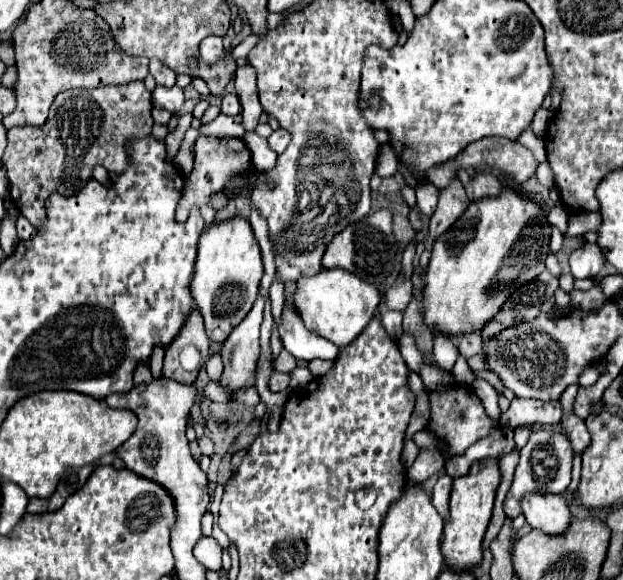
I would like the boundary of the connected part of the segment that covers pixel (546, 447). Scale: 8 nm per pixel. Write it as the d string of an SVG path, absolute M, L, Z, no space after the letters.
M535 429L535 433L529 437L527 445L521 449L521 459L515 469L515 479L513 479L513 485L505 499L507 517L517 517L521 513L521 501L527 493L563 495L571 481L571 461L573 461L573 449L563 433Z

